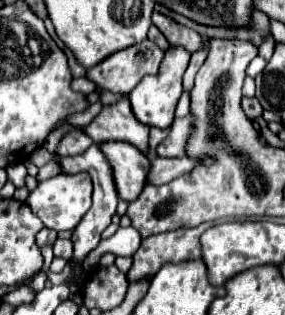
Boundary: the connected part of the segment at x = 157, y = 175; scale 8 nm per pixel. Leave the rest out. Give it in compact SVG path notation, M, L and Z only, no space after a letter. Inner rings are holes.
M155 157L151 161L151 169L147 173L147 183L149 185L169 183L169 181L181 177L183 173L191 171L193 167L195 167L195 161L191 161L187 157L181 157L181 159L161 159L161 157Z

